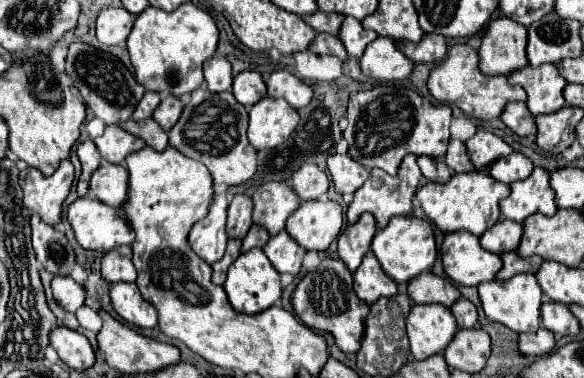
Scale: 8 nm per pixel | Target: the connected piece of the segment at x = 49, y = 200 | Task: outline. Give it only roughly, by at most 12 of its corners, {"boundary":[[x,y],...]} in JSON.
{"boundary":[[63,160],[53,176],[37,168],[19,174],[23,204],[43,222],[61,220],[73,184],[73,164]]}

